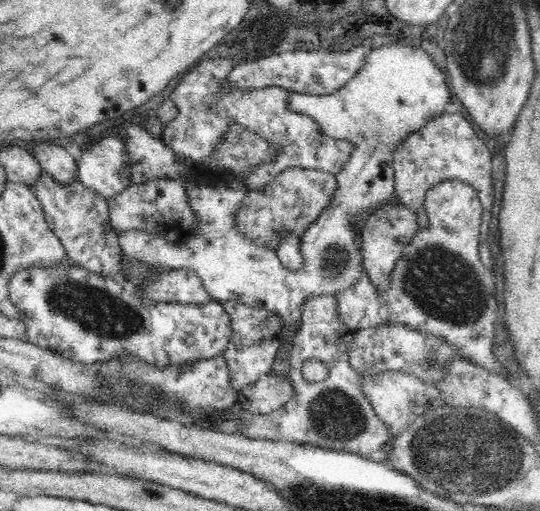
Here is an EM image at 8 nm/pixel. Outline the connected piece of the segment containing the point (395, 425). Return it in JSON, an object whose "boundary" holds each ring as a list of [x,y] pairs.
{"boundary":[[[385,372],[385,374],[381,374],[381,378],[371,378],[363,375],[361,385],[363,385],[363,391],[370,399],[377,416],[385,423],[385,426],[388,426],[388,437],[385,444],[380,446],[381,454],[383,454],[383,458],[388,464],[390,464],[388,459],[389,452],[393,448],[393,440],[397,436],[401,436],[413,424],[417,416],[425,414],[432,407],[446,405],[442,392],[437,387],[425,384],[414,376],[401,372]]]}

